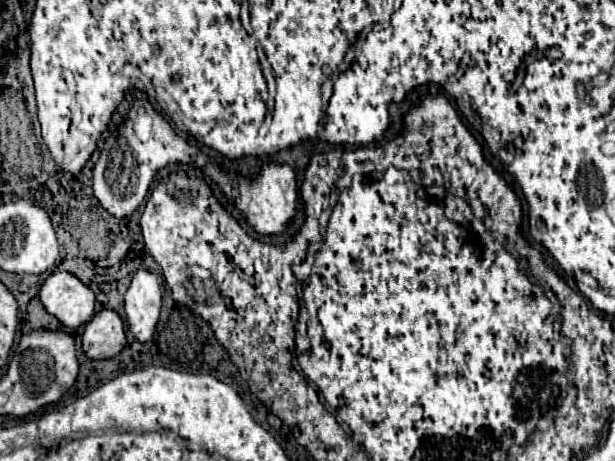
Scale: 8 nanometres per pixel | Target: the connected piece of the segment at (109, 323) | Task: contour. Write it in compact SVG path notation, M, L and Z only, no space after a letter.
M101 309L85 325L81 337L83 349L91 359L115 357L127 343L123 319L113 309Z

